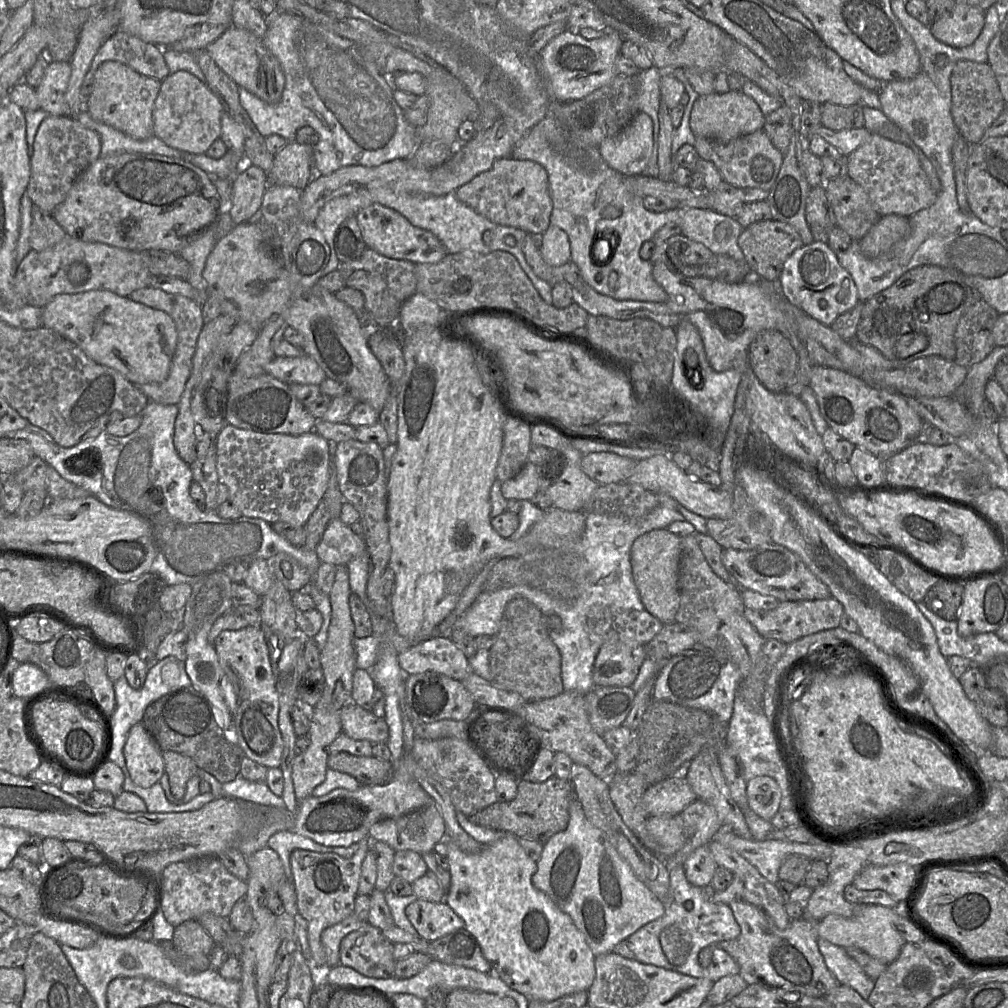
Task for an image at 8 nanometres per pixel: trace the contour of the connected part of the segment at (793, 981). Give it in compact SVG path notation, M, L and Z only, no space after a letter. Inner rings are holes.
M734 900L729 907L741 932L734 940L720 942L720 946L737 962L739 974L748 985L766 984L817 998L824 998L838 988L840 983L827 968L818 949L819 922L800 918L791 920L790 925L781 930L762 909L746 900Z

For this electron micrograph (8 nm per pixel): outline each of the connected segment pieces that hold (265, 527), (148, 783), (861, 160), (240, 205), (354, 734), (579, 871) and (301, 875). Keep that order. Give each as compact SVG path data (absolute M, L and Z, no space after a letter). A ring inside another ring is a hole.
M150 402L147 405L147 407L142 411L140 414L141 417L141 424L138 427L137 430L135 430L133 433L127 435L127 436L115 436L113 434L110 434L106 431L103 431L95 438L87 438L84 441L91 441L89 443L90 445L94 444L97 447L94 449L90 449L87 452L86 456L89 455L89 458L85 460L85 462L79 462L76 464L69 463L69 471L66 468L65 463L60 463L60 456L57 454L52 454L52 457L49 457L49 463L48 465L52 466L59 475L64 478L65 480L81 487L82 489L88 491L91 493L92 496L95 496L97 499L99 499L102 503L105 505L118 509L118 510L124 510L129 511L131 513L138 514L139 516L145 518L148 522L151 524L151 534L152 534L152 540L154 542L154 547L156 549L156 557L151 565L150 573L154 573L158 575L161 579L165 581L167 585L174 585L174 584L180 584L180 583L187 583L189 585L193 585L199 580L203 579L204 577L208 576L209 574L215 572L215 571L224 571L224 569L229 566L232 563L242 563L245 562L246 566L249 566L249 564L256 560L256 559L263 559L268 560L272 556L278 554L278 553L286 553L290 555L291 557L295 558L301 565L306 567L315 567L317 565L318 559L321 563L330 563L336 566L344 566L349 561L354 560L356 558L363 558L363 556L367 556L367 548L365 544L365 540L363 536L357 536L355 535L349 526L344 524L340 517L333 518L329 521L327 524L325 531L323 533L323 536L321 538L321 541L319 542L318 546L316 547L316 554L315 555L314 550L308 550L304 546L302 547L295 547L293 546L289 541L287 541L284 537L276 533L272 525L262 519L259 518L251 518L246 516L241 516L236 519L225 519L218 515L216 511L203 511L197 507L195 502L190 496L189 490L190 490L190 484L193 481L193 474L190 465L188 465L185 461L183 461L179 454L177 453L174 443L173 443L173 436L174 436L174 428L175 428L175 421L178 415L178 406L177 405L163 405L158 404L155 402Z
M141 723L130 728L123 755L129 775L139 787L151 787L165 773L162 750Z
M872 134L847 158L848 176L868 194L874 210L881 216L909 217L933 205L937 192L932 188L916 153L906 144Z
M250 165L233 179L232 207L228 213L235 225L249 221L259 210L269 187L268 173L258 166Z
M350 701L341 710L342 732L354 740L367 740L372 744L386 743L388 725L383 718L376 717Z
M577 797L569 804L567 828L544 844L532 884L571 918L594 956L613 952L618 943L625 941L647 923L659 919L665 912L663 903L635 876L604 833L588 820Z
M369 835L362 838L357 843L357 851L350 858L343 858L334 853L307 850L294 850L290 855L298 913L307 921L311 963L315 967L326 965L326 953L321 943L322 932L353 913L355 898L358 894L361 865L371 842Z

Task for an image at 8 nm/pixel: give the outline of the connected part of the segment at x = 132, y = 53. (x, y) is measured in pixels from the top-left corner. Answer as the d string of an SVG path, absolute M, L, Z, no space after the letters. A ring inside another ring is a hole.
M117 30L101 44L93 57L85 84L81 88L81 95L85 99L92 92L98 67L105 61L123 63L136 72L159 81L164 80L170 73L161 47L143 42L131 34Z

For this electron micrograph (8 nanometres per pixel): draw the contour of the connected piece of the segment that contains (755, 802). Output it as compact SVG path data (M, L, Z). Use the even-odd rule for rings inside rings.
M757 776L746 785L746 796L750 809L764 820L771 820L779 811L781 790L769 776Z

